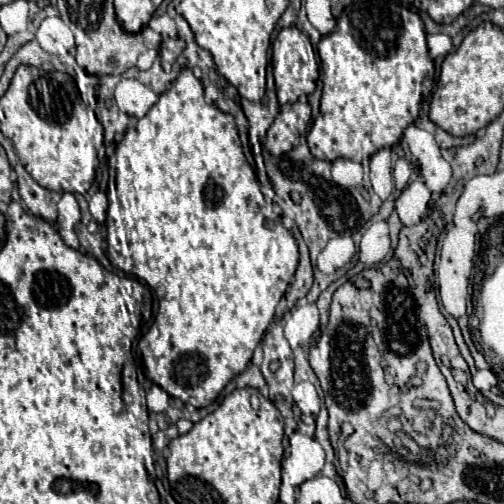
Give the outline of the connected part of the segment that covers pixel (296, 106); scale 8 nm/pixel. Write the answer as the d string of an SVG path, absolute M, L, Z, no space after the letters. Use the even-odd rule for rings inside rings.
M298 100L290 106L290 110L280 110L274 124L268 130L266 148L272 156L286 154L294 148L294 142L300 134L304 134L310 122L310 106L304 100Z

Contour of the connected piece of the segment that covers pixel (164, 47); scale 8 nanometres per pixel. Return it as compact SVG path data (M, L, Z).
M164 38L164 40L162 40L162 44L160 44L160 58L162 58L162 68L164 68L166 72L170 72L172 64L176 62L176 58L178 58L180 52L184 50L184 46L186 46L186 42L180 40L180 38L176 38L176 40Z

